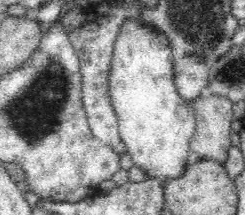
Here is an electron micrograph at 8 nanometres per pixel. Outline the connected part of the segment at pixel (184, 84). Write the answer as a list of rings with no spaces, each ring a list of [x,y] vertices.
[[[143,18],[130,19],[122,25],[110,65],[109,96],[117,115],[120,138],[132,156],[134,166],[144,169],[148,178],[158,178],[163,182],[180,178],[186,171],[190,140],[195,132],[195,115],[189,106],[207,91],[209,76],[206,62],[199,55],[174,58],[169,39],[156,27],[146,25]]]

